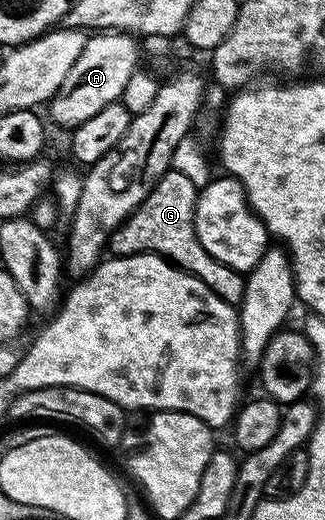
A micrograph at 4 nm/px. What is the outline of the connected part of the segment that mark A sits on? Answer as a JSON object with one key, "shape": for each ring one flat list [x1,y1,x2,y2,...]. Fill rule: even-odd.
{"shape":[[106,30,104,33,93,33,86,38,83,45,83,53,79,53,79,61,71,65,71,73,67,73,67,78,63,80,63,85,53,95,47,104,49,110,48,118,58,123,61,127,72,129,79,126,87,117,95,117,99,109,107,109,107,105,120,100,123,89,127,89,127,80,131,78,131,73,139,69,137,58,141,51,137,48,138,41,132,34,122,33,120,31]]}

